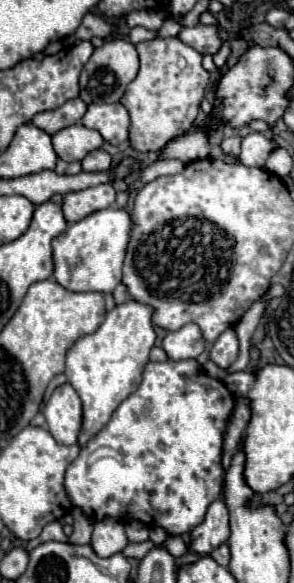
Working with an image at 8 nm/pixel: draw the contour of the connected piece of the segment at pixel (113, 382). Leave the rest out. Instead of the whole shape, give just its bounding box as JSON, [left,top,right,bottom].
[66,299,156,445]

